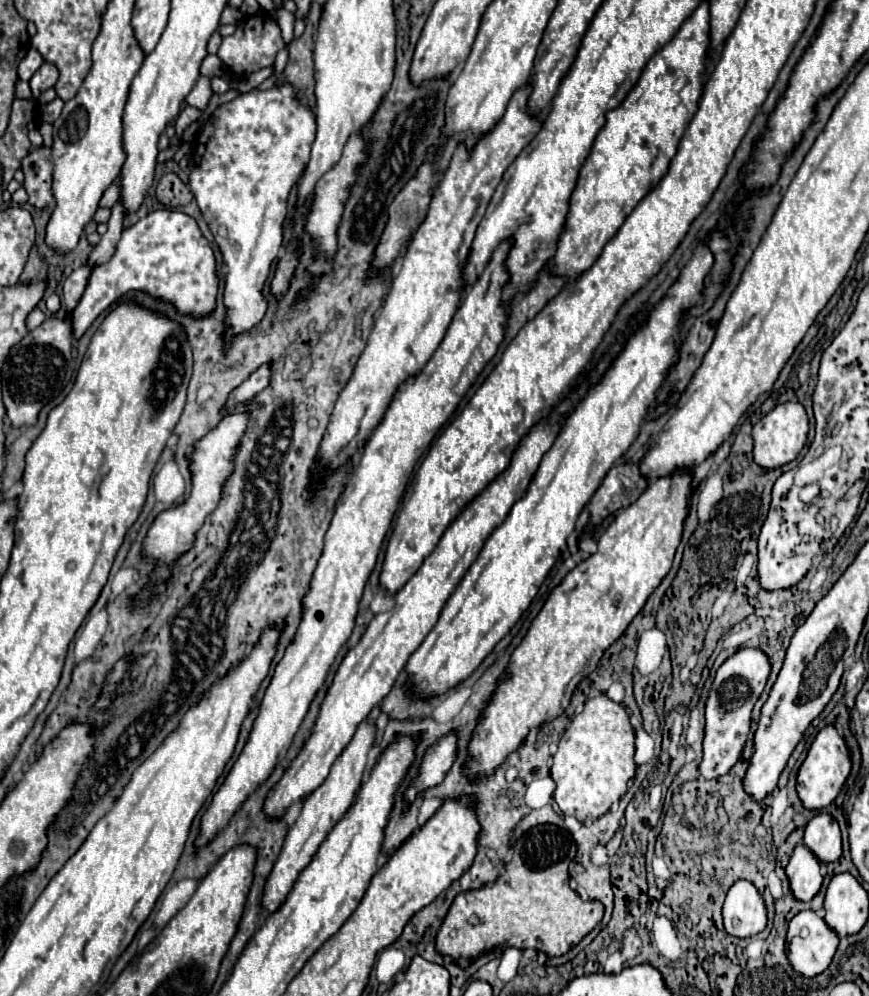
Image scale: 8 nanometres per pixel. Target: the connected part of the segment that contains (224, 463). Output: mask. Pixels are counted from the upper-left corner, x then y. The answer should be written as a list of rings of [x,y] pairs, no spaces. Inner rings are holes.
[[[227,415],[213,431],[209,431],[199,443],[195,443],[193,465],[191,465],[193,489],[191,489],[189,499],[185,499],[185,503],[169,509],[169,511],[163,511],[155,519],[151,529],[147,531],[143,553],[151,555],[159,561],[159,567],[153,573],[153,581],[157,583],[157,587],[155,587],[157,591],[163,591],[163,581],[169,577],[173,561],[193,545],[195,533],[201,529],[205,517],[211,515],[213,509],[217,507],[223,481],[233,471],[233,455],[237,451],[237,443],[245,431],[245,425],[247,425],[247,415]]]

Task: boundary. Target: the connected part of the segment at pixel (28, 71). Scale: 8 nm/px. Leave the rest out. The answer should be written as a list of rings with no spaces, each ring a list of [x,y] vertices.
[[[29,49],[29,53],[25,55],[25,59],[19,65],[19,79],[21,81],[29,81],[31,75],[41,67],[41,63],[43,63],[41,53],[37,49]]]

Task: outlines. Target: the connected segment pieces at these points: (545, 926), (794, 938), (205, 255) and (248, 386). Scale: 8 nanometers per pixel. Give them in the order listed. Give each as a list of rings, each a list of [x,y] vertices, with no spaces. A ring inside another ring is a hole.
[[[537,825],[525,831],[513,845],[513,857],[505,867],[505,873],[495,881],[493,887],[473,889],[459,893],[437,933],[437,951],[441,955],[451,955],[457,965],[463,969],[467,967],[467,959],[473,961],[481,953],[491,951],[499,945],[513,945],[517,949],[535,949],[543,951],[549,957],[565,955],[571,947],[575,947],[587,933],[603,917],[603,903],[597,901],[583,901],[571,887],[569,887],[569,863],[577,855],[577,843],[573,841],[571,833],[557,825]]]
[[[815,911],[797,913],[787,931],[787,957],[805,977],[823,973],[837,951],[839,935]]]
[[[159,209],[123,229],[115,255],[107,263],[93,267],[87,289],[71,313],[75,339],[87,331],[103,309],[127,291],[147,291],[155,297],[163,297],[181,313],[189,315],[209,315],[213,311],[217,295],[215,255],[195,219],[179,211]]]
[[[261,365],[243,385],[239,385],[239,387],[231,393],[231,397],[229,397],[229,401],[227,401],[227,407],[233,407],[233,405],[237,405],[237,403],[243,403],[243,401],[251,399],[253,395],[257,395],[259,391],[263,391],[263,389],[269,385],[269,377],[271,377],[269,367],[267,367],[267,365]]]

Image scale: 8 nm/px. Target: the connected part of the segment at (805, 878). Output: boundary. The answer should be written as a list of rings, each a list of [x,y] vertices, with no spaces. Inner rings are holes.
[[[803,843],[795,847],[785,871],[791,881],[791,891],[799,901],[811,901],[819,893],[823,885],[821,861]]]

